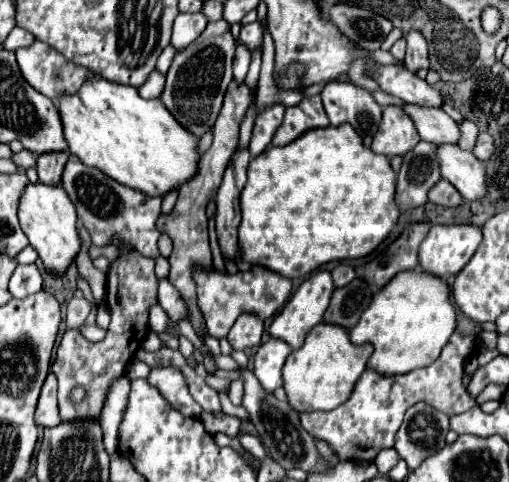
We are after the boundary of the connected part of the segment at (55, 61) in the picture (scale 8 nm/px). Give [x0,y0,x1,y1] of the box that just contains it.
[16,39,88,99]

